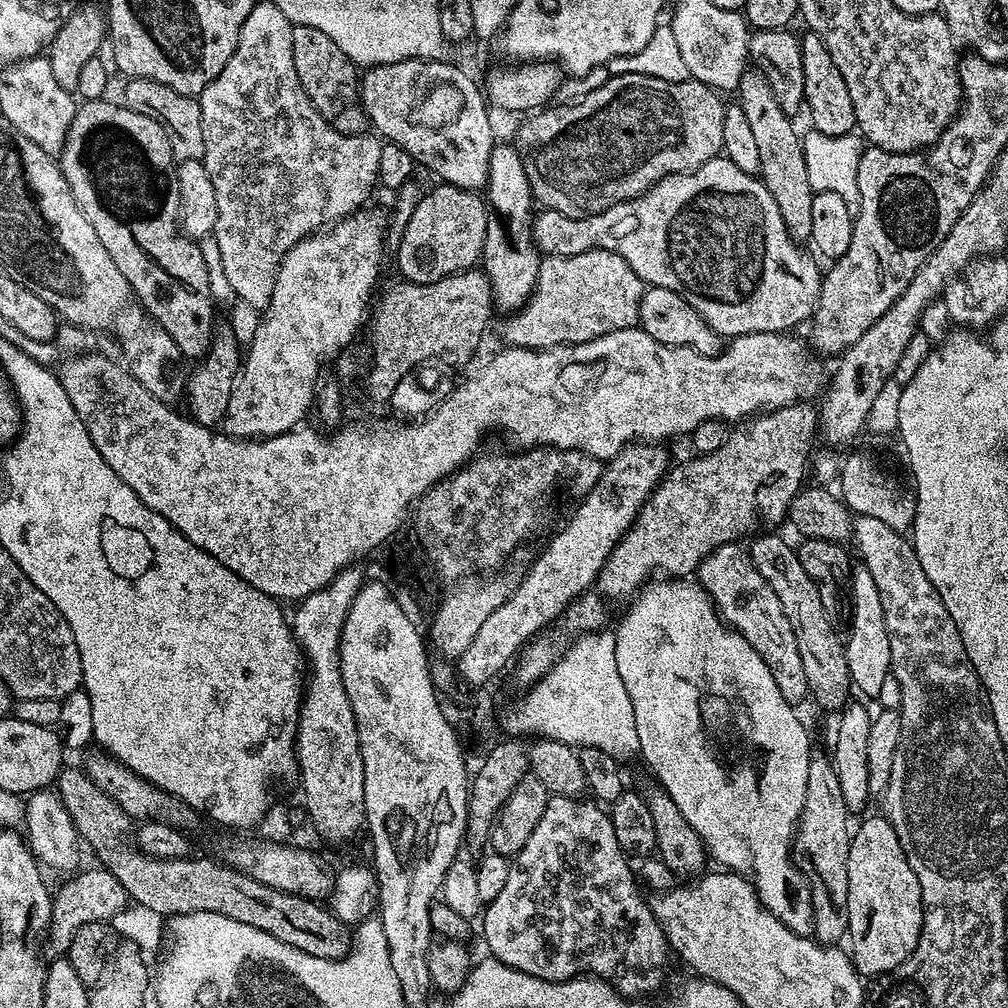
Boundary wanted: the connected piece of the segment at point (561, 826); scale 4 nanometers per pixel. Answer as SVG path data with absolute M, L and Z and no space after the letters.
M552 796L549 799L546 814L542 814L542 822L534 826L534 834L530 834L530 842L526 842L526 846L522 846L520 853L511 861L512 869L510 875L506 877L506 886L498 893L498 898L494 898L494 902L490 902L483 909L484 944L492 951L489 952L491 959L500 960L506 966L516 968L527 976L563 982L579 977L581 974L591 974L593 977L606 981L620 995L637 998L636 996L644 996L647 992L654 991L663 982L664 971L668 968L668 956L670 957L668 940L664 937L662 926L654 918L646 896L644 900L645 893L634 875L633 865L632 868L628 865L629 857L618 846L618 837L614 835L611 815L599 803L584 799L575 796Z

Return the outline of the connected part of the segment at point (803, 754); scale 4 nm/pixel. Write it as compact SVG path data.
M660 578L660 581L649 583L647 586L640 589L636 593L634 599L627 605L628 613L620 620L620 625L616 628L616 634L614 634L615 650L617 658L618 672L622 676L622 682L625 683L626 691L630 696L630 702L633 703L634 718L637 722L638 730L638 742L640 743L639 755L644 756L644 760L648 763L650 771L656 775L655 783L659 787L663 788L666 794L670 794L670 798L674 798L674 806L678 806L678 810L682 814L682 818L686 818L686 822L692 827L692 829L700 835L700 840L703 842L707 855L712 856L717 860L721 869L735 872L737 876L744 877L752 883L752 887L756 889L756 897L760 899L760 904L766 910L770 910L770 914L774 914L774 918L778 918L778 922L789 928L794 934L799 936L811 937L814 932L814 906L812 905L812 888L808 884L808 877L796 867L792 859L792 842L796 835L796 826L800 822L800 815L804 809L804 803L806 802L806 784L808 782L808 775L810 774L810 758L814 754L814 748L808 741L808 732L804 729L804 724L800 721L800 716L797 709L790 702L786 702L786 698L782 698L782 690L778 690L778 682L774 682L774 674L770 674L770 666L766 666L766 662L758 654L758 650L754 650L750 646L750 642L746 642L746 638L742 638L739 632L733 632L727 624L724 623L719 612L716 611L716 606L712 602L712 597L700 587L699 583L693 582L688 578Z

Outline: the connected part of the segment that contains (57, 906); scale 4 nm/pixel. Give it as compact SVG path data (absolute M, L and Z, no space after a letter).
M95 867L90 870L83 869L71 875L65 879L68 881L60 889L55 889L52 898L52 917L46 933L46 952L49 957L63 957L67 953L74 934L82 926L111 921L112 917L129 903L130 897L121 882L118 882L118 878L114 878L103 867Z

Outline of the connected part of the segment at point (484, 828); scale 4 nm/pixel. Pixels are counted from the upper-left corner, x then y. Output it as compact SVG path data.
M504 738L501 744L496 744L489 750L488 757L480 764L480 769L477 772L475 769L468 789L468 825L464 831L464 844L467 847L484 849L489 847L490 837L492 835L492 823L496 820L496 815L500 812L500 807L504 805L506 798L510 798L514 786L518 786L518 782L529 775L528 750L529 745L523 739Z

